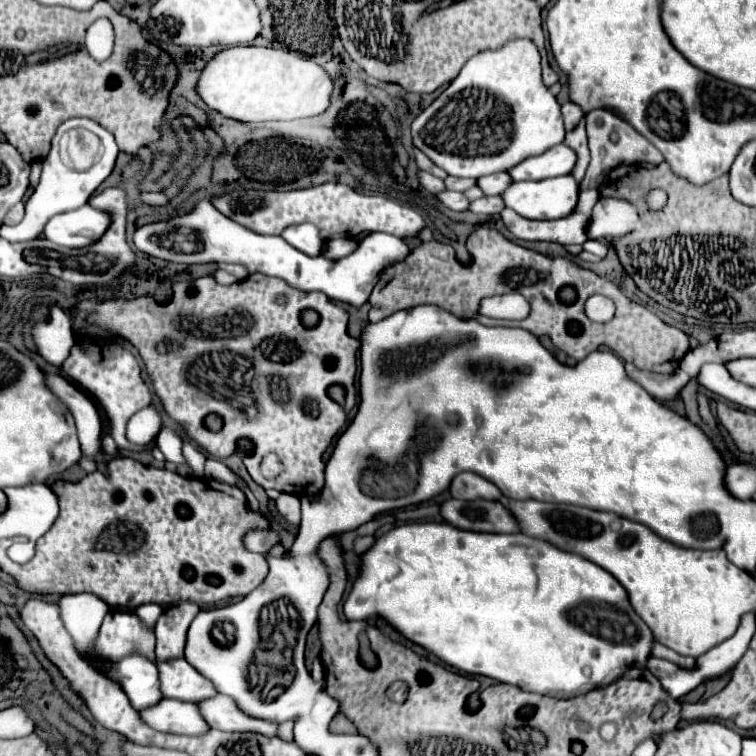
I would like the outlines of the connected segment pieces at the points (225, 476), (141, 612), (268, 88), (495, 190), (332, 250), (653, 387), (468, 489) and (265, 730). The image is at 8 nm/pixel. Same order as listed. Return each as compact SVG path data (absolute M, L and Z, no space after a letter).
M207 459L207 463L205 463L205 477L207 479L211 477L211 479L221 481L221 483L229 483L233 487L239 487L237 475L229 467L225 467L221 461L217 461L217 459Z
M147 603L147 605L137 607L135 613L139 615L139 618L143 621L144 625L153 627L153 625L155 625L155 619L159 619L159 615L163 613L163 609L161 609L159 605L155 605L155 603Z
M239 45L219 51L203 67L195 91L211 111L219 111L229 119L291 121L323 113L333 91L333 81L317 63L299 53Z
M493 173L493 175L485 175L477 179L477 187L485 193L485 195L501 195L507 187L509 187L511 177L507 173Z
M333 239L333 241L325 243L325 249L323 249L321 255L327 257L327 259L337 261L337 259L347 257L349 253L353 253L355 247L357 247L357 241L353 241L353 239Z
M625 363L625 371L629 379L639 383L649 395L653 395L661 403L675 399L691 379L683 369L675 369L675 373L669 373L669 375L659 375L659 373L637 369L631 363Z
M459 473L449 487L449 493L453 499L473 501L473 499L499 499L501 491L489 483L487 479L475 475L475 473Z
M215 695L211 699L203 699L197 703L201 717L205 723L213 729L221 731L255 731L263 735L277 735L275 723L263 723L261 719L251 719L249 715L243 715L233 699L227 699L227 695Z

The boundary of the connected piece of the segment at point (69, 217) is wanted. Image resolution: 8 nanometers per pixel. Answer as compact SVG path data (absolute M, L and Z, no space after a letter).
M83 205L75 211L67 211L67 213L59 213L55 215L53 219L47 221L45 229L43 229L43 235L57 243L57 245L63 245L63 247L85 247L87 243L95 243L95 239L99 239L103 235L103 229L107 227L109 223L109 215L107 213L101 213L89 205Z

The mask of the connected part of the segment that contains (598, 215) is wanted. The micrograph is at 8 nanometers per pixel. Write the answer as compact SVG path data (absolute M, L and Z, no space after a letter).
M599 199L587 227L589 239L613 239L633 231L637 211L631 203L619 199Z

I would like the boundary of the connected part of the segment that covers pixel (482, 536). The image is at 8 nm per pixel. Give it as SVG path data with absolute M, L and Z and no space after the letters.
M429 521L429 523L399 523L393 529L389 529L387 533L383 533L381 537L377 537L373 547L369 547L361 555L359 575L353 583L353 589L347 597L347 601L343 603L343 613L349 621L363 621L363 619L369 619L369 617L385 619L405 639L413 641L415 645L419 645L423 649L427 649L429 653L433 653L435 657L439 657L443 663L451 665L457 671L471 673L471 675L485 675L485 677L491 677L499 683L517 685L523 691L531 691L531 693L539 693L539 695L561 693L561 699L569 699L569 697L575 697L575 695L585 693L589 689L613 683L629 667L645 667L645 661L649 657L651 643L653 643L653 635L651 635L649 627L631 609L627 593L621 587L621 583L611 573L601 569L599 565L595 565L595 563L591 563L591 561L587 561L587 559L583 559L575 553L561 551L547 541L541 541L541 539L529 537L522 533L496 534L465 531L457 529L457 527L451 527L449 523L435 523L435 521Z

